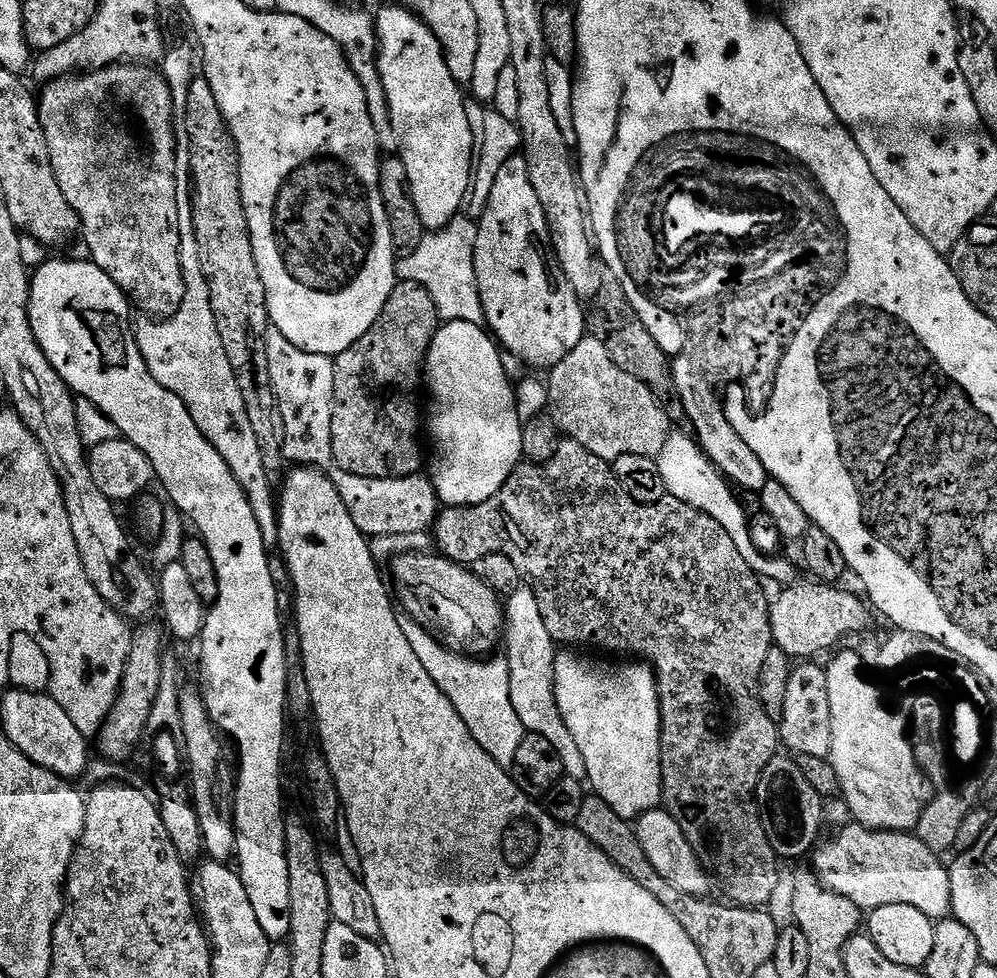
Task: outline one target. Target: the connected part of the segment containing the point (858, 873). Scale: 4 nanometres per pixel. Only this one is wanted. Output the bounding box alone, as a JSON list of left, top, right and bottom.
[814,822,952,922]

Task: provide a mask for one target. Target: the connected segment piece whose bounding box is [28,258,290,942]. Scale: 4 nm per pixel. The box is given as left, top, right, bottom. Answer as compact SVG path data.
M49 258L45 260L39 268L35 269L35 271L31 273L30 287L28 289L28 313L30 314L30 326L34 330L34 338L38 342L38 346L42 346L42 354L46 354L46 358L54 366L54 370L58 370L58 374L62 378L62 382L65 384L65 386L67 386L67 388L70 389L70 391L72 391L77 397L79 397L81 401L87 402L93 408L97 408L98 411L102 413L102 415L105 416L106 419L108 419L110 422L114 422L114 426L116 427L117 433L119 433L119 435L123 437L123 439L130 441L131 444L133 444L134 446L138 446L138 450L142 450L142 454L146 454L146 458L150 462L150 466L152 467L155 479L158 481L158 484L160 480L161 486L164 487L165 493L163 492L163 495L167 497L168 500L169 498L173 500L173 502L171 503L175 505L175 507L179 509L179 511L183 513L185 517L187 517L187 519L190 521L190 524L190 519L192 519L193 526L196 527L198 531L200 531L197 532L199 539L204 540L206 542L206 546L210 550L210 558L214 558L214 570L218 570L218 598L207 609L204 618L204 628L202 629L202 631L200 631L200 633L198 633L198 645L200 644L200 672L202 675L204 675L205 686L208 687L208 689L206 690L203 689L202 695L204 698L204 705L208 707L208 713L210 714L212 723L216 725L217 729L219 729L219 731L223 733L223 735L227 737L229 741L231 741L230 739L232 739L233 742L236 743L238 747L240 747L240 772L238 771L238 775L236 776L236 855L234 857L234 860L235 863L240 863L240 865L238 865L238 871L240 877L242 878L242 882L246 886L246 894L250 894L250 906L254 906L254 915L256 915L256 917L258 918L258 926L262 926L262 930L268 936L269 941L284 942L289 939L288 931L290 930L290 870L288 869L288 863L286 862L286 846L284 845L284 826L286 819L286 811L284 812L284 788L282 785L280 785L280 771L282 771L284 768L284 722L286 724L287 713L286 656L288 652L286 651L286 647L284 647L284 632L286 632L286 628L285 625L280 623L280 611L278 610L278 594L274 590L274 578L272 577L274 568L273 565L268 565L268 556L270 556L270 550L269 548L267 548L266 545L263 544L262 530L259 529L258 521L256 518L254 518L254 510L251 508L250 502L247 500L247 496L243 492L242 486L238 482L238 478L234 476L234 474L230 470L230 466L226 464L226 459L222 458L218 450L216 450L214 446L211 445L210 441L208 441L203 436L202 430L198 428L197 422L194 420L194 418L191 417L190 410L186 410L186 402L182 402L182 398L178 398L178 394L171 393L170 390L164 387L162 383L158 382L157 379L154 378L153 374L150 372L150 369L146 364L146 359L143 358L142 351L139 350L138 342L136 341L134 315L132 316L132 312L134 313L134 308L128 299L128 295L126 295L125 292L117 286L117 284L114 282L114 278L110 278L110 274L106 274L106 270L102 270L97 264L91 263L87 259L84 260L55 260L55 258Z

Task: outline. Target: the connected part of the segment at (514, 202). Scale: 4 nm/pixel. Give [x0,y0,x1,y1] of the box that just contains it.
[474,155,586,370]

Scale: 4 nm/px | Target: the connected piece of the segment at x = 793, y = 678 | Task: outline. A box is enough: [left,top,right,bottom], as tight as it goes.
[778,662,832,759]

